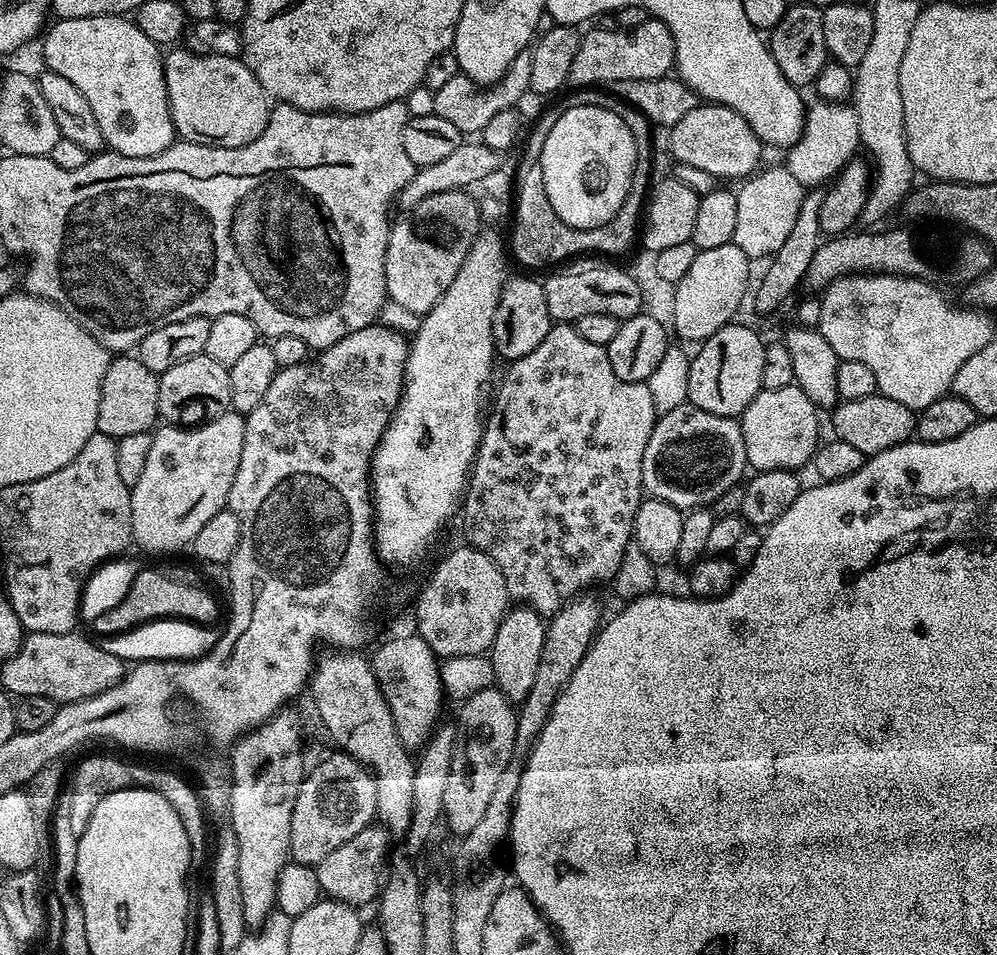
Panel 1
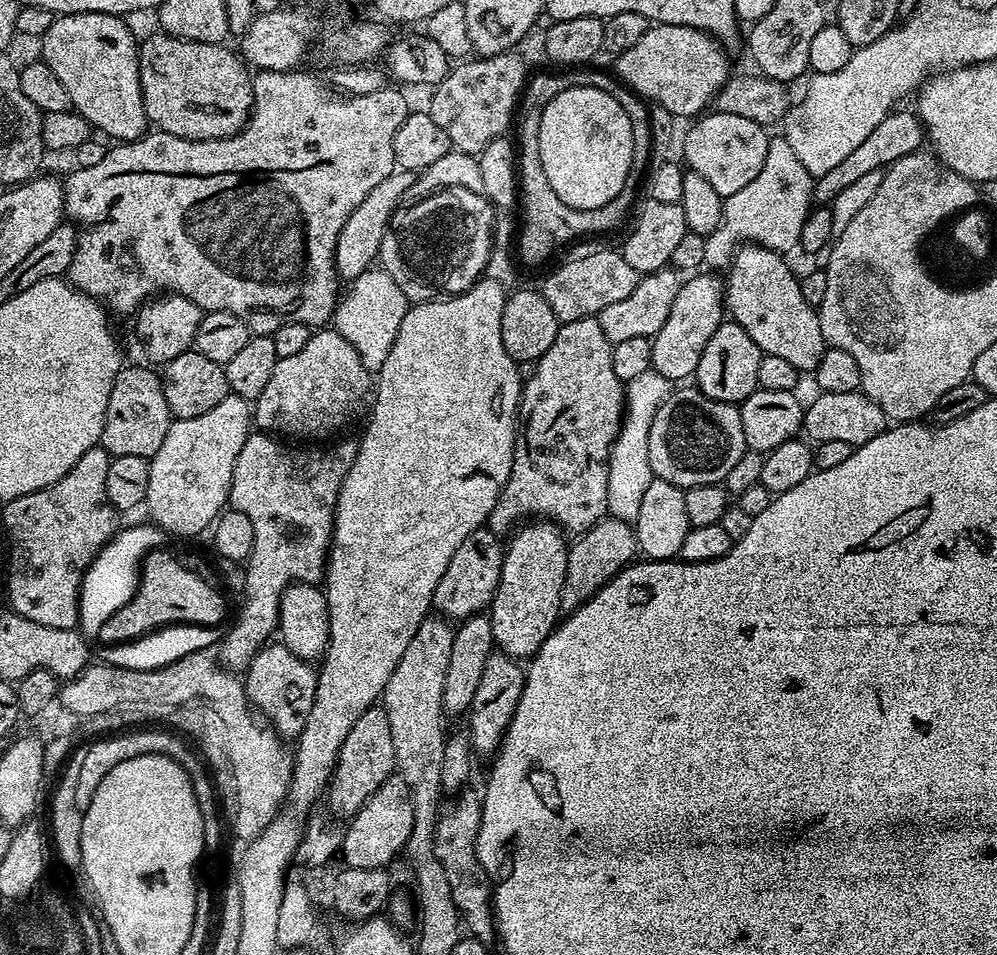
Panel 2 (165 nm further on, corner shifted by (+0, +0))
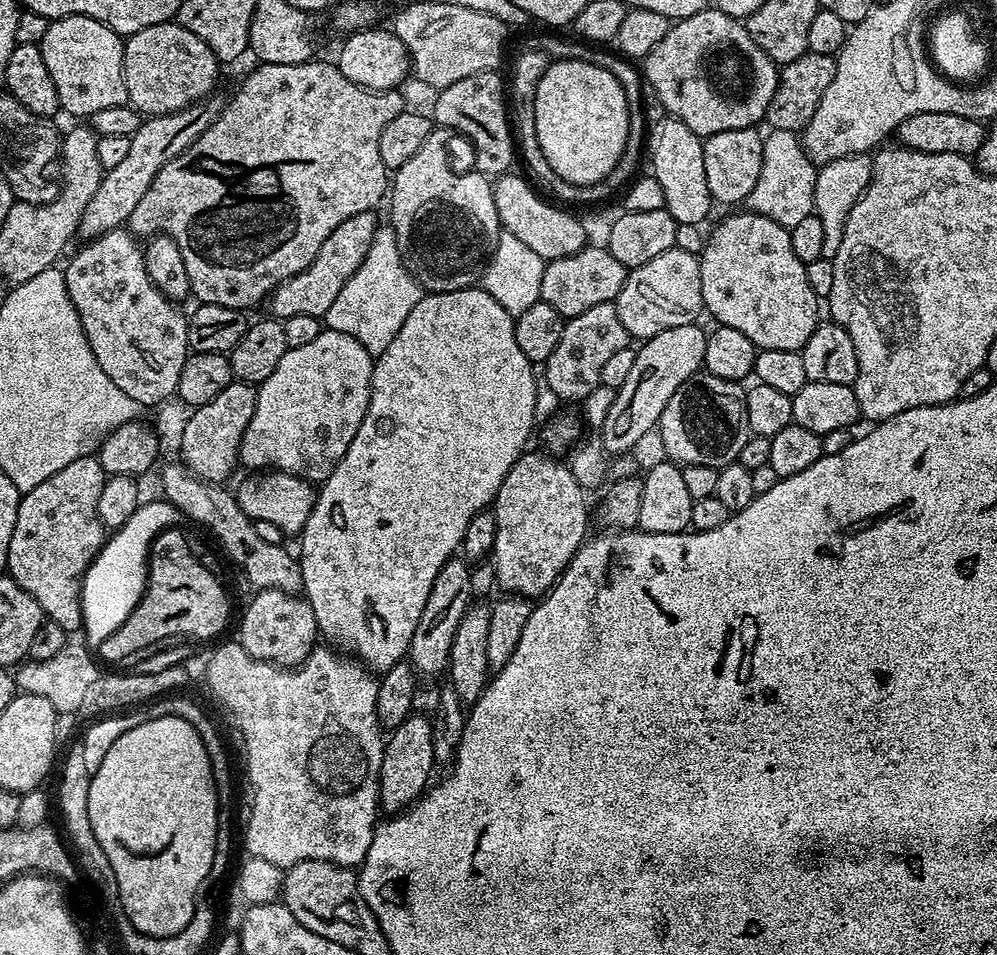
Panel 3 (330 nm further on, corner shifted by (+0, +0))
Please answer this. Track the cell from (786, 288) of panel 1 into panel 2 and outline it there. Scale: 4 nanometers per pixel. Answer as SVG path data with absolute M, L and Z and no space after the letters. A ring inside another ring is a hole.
M893 111L886 118L882 118L882 122L878 122L878 126L874 126L874 131L847 158L838 162L838 166L833 166L830 170L826 170L826 174L815 177L814 200L817 205L831 205L833 198L842 194L842 190L846 190L846 186L850 186L850 182L858 182L858 178L863 178L866 174L887 169L888 165L894 161L921 151L926 140L924 124L915 111L900 111Z

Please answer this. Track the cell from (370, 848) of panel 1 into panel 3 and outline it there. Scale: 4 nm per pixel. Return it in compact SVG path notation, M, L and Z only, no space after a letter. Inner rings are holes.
M419 714L408 716L398 727L391 729L384 746L384 761L380 771L380 808L395 814L408 807L413 800L420 799L433 779L434 724Z

